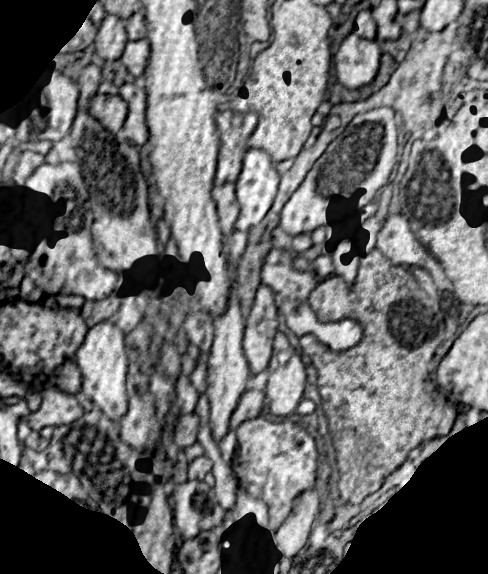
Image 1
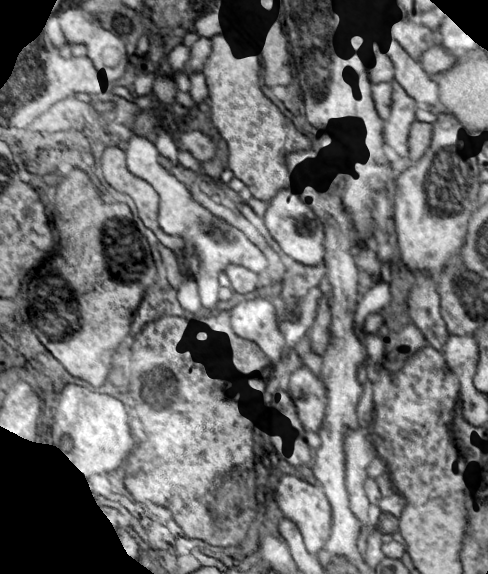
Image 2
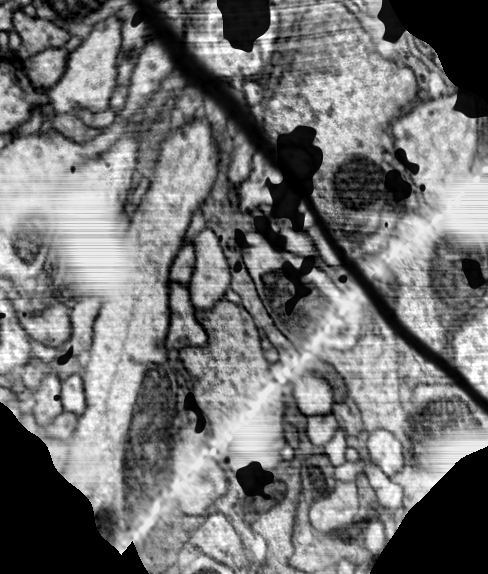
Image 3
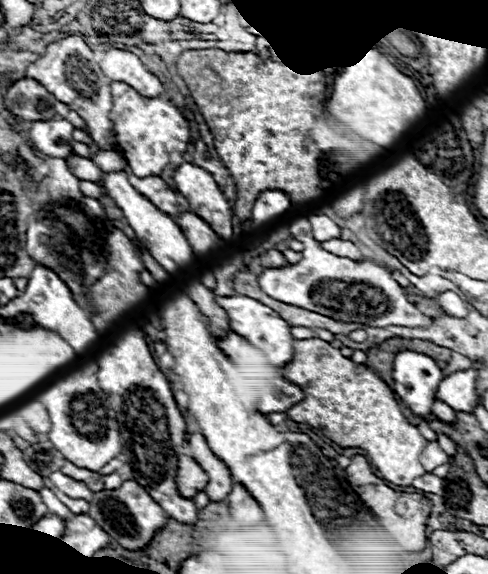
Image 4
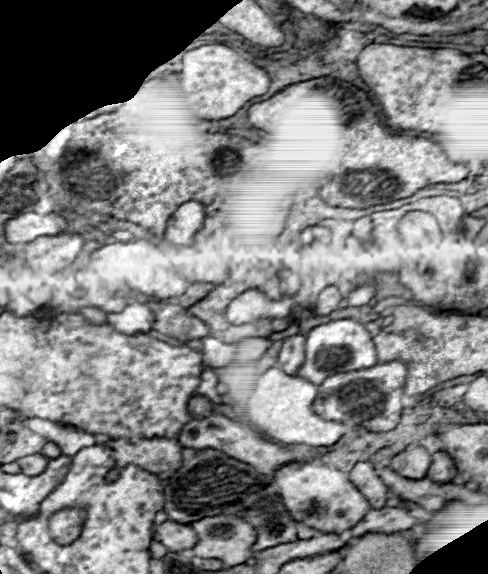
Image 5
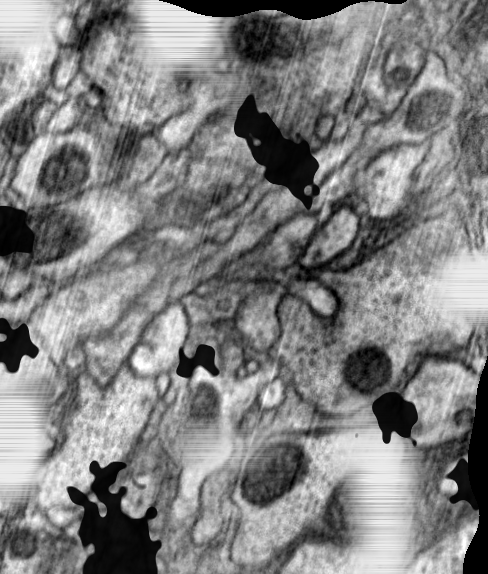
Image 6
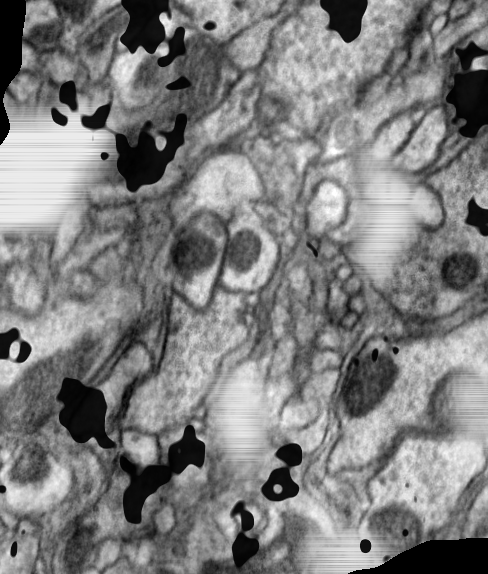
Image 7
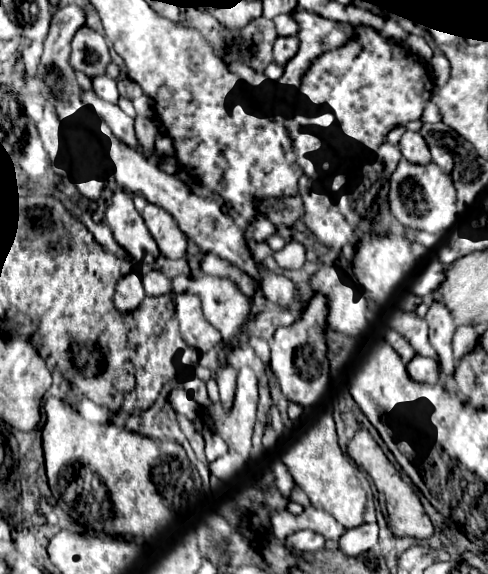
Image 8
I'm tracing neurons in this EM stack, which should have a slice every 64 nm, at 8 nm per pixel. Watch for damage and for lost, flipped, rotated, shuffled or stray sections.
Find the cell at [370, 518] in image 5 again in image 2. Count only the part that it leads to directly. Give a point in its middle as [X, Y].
[415, 83]

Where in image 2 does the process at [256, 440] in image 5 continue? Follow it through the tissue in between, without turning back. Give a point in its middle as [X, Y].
[423, 306]

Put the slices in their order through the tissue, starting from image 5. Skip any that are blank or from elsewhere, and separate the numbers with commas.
5, 7, 8, 2, 6, 4, 1, 3

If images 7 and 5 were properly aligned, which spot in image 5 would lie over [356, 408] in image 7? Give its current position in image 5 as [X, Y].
[396, 181]

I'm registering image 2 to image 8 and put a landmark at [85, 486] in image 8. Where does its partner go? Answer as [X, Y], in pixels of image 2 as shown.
[63, 311]

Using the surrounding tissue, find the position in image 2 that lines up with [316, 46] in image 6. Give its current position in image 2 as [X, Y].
[457, 522]

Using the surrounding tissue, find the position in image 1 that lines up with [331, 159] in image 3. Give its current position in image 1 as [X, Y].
[380, 341]

